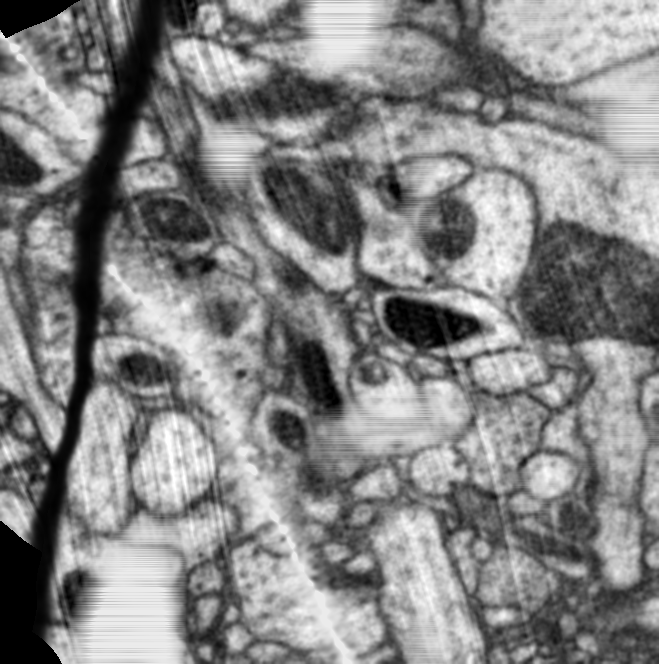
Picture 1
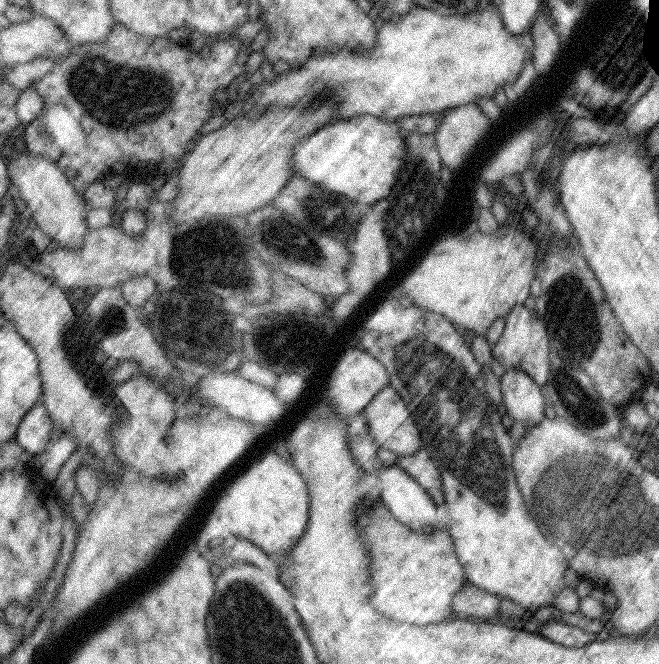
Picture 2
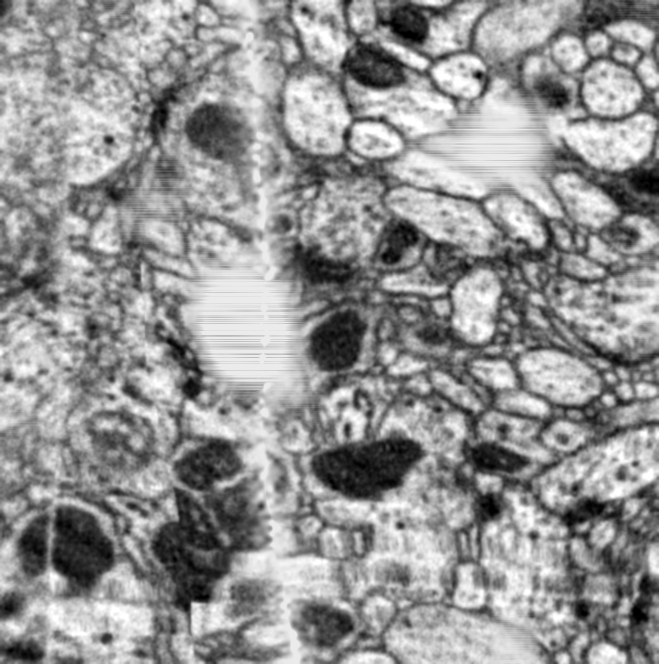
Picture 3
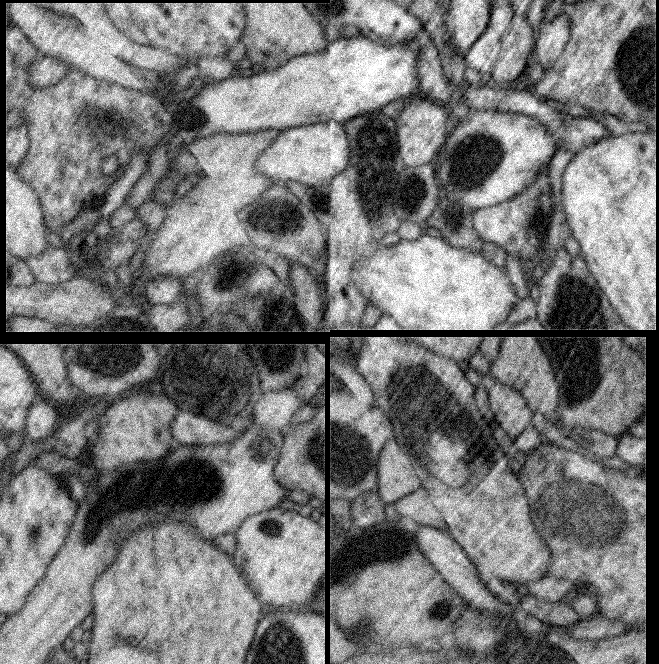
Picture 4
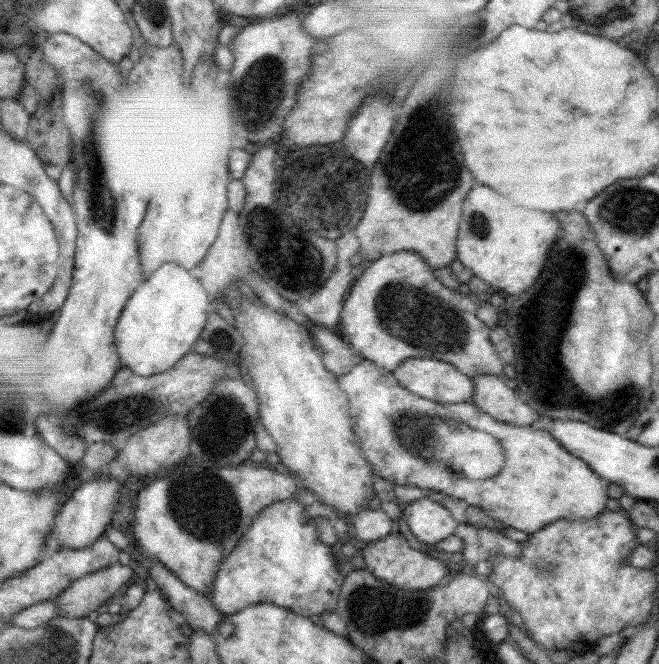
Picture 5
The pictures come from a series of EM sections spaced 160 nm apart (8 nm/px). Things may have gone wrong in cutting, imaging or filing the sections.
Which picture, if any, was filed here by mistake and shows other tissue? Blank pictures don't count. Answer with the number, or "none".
3

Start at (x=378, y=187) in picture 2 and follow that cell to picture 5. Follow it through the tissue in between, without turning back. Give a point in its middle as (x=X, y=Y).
(x=161, y=320)

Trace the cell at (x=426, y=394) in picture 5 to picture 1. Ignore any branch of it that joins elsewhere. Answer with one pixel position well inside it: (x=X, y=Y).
(x=504, y=373)

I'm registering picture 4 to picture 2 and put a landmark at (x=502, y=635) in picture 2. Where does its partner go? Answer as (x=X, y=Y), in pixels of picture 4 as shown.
(x=516, y=651)

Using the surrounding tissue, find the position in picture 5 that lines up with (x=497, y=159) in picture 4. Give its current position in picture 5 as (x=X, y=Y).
(x=213, y=547)

